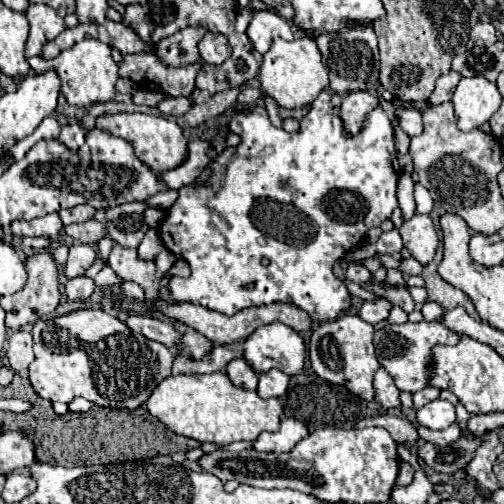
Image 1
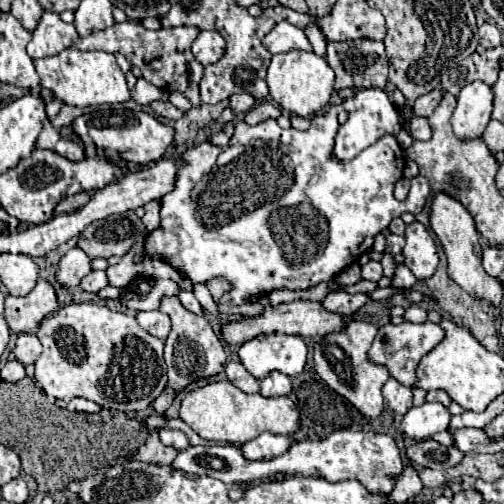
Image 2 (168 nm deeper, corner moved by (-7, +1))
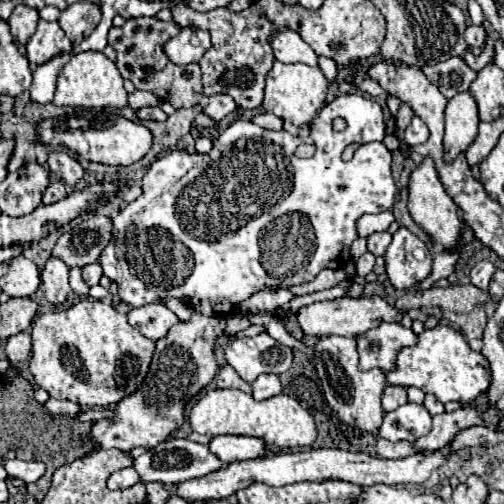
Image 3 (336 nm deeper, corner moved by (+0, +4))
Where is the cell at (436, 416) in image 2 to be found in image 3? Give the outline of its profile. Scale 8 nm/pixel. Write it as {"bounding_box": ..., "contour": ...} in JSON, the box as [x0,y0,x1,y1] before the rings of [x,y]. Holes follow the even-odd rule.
{"bounding_box":[379,402,431,442],"contour":[[[409,402],[385,414],[383,424],[379,428],[379,436],[391,442],[399,442],[399,440],[415,442],[417,438],[425,436],[429,428],[431,428],[431,416],[427,408]]]}

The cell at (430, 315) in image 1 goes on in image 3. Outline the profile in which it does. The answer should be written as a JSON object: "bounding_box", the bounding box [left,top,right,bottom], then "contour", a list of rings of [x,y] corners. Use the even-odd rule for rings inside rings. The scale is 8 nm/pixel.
{"bounding_box":[385,326,491,404],"contour":[[[437,326],[433,330],[425,330],[417,336],[415,346],[401,348],[401,352],[397,352],[395,370],[385,372],[385,378],[393,386],[415,386],[423,392],[435,394],[437,400],[441,400],[443,404],[451,400],[469,404],[477,396],[481,396],[491,384],[491,372],[483,354],[473,352],[463,334],[451,326]]]}

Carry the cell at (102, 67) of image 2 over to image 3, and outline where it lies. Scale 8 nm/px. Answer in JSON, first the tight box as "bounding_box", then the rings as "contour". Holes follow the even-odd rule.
{"bounding_box":[53,52,127,108],"contour":[[[81,52],[71,56],[57,78],[57,90],[53,98],[55,106],[79,106],[79,108],[125,108],[127,92],[123,88],[123,78],[103,52]]]}

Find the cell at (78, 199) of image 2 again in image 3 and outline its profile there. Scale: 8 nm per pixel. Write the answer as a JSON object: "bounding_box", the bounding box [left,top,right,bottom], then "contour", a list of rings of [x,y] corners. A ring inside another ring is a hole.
{"bounding_box":[43,180,67,204],"contour":[[[55,180],[55,182],[51,182],[49,188],[43,192],[43,204],[53,204],[53,202],[65,198],[65,196],[67,196],[65,184],[63,184],[61,180]]]}

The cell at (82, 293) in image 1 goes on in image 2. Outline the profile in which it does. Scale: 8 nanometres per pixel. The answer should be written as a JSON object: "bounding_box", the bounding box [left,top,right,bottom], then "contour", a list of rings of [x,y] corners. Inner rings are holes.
{"bounding_box":[80,271,108,293],"contour":[[[92,271],[92,273],[88,273],[88,275],[82,279],[82,283],[80,283],[80,287],[82,287],[84,291],[88,291],[88,293],[98,293],[98,291],[104,289],[106,285],[108,285],[106,271]]]}

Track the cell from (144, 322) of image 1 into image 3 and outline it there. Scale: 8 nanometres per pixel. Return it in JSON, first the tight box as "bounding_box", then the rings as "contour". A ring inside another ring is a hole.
{"bounding_box":[129,304,179,340],"contour":[[[145,304],[129,310],[129,324],[151,340],[163,338],[179,318],[163,304]]]}

